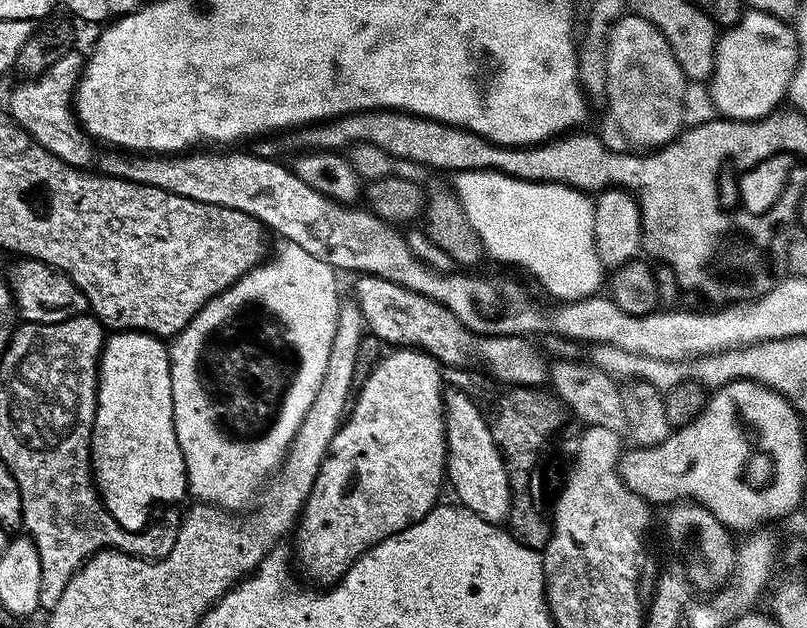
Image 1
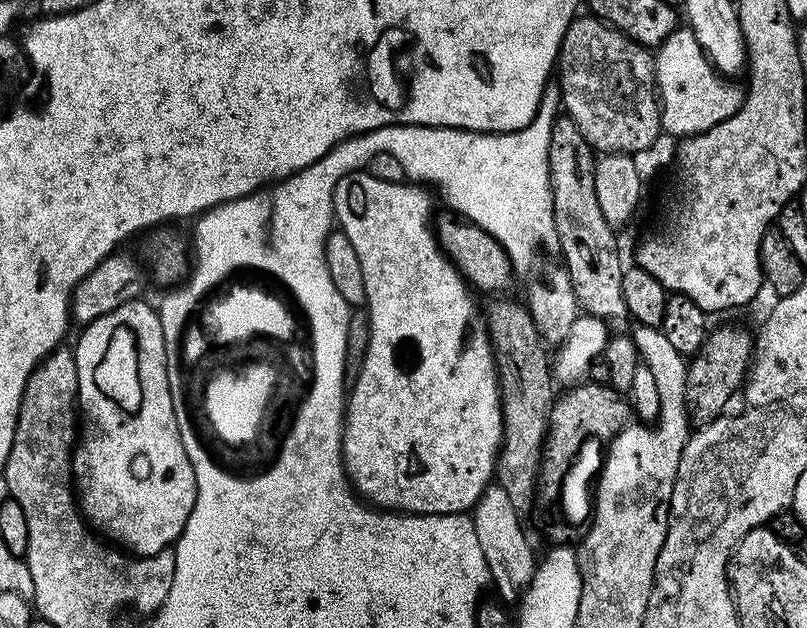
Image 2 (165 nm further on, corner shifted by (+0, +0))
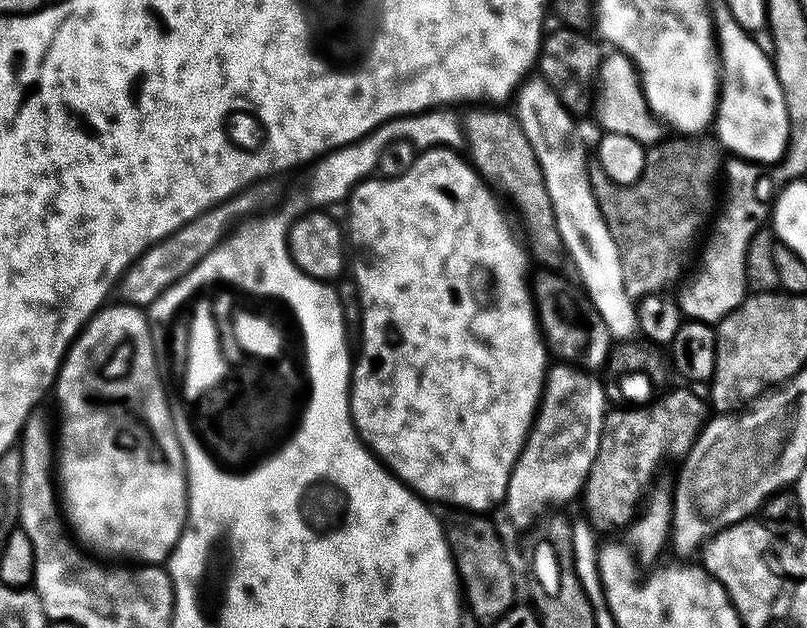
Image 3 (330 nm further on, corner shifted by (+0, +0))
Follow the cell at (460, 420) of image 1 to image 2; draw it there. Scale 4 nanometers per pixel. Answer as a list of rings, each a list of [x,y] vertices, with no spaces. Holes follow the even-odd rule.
[[[491,484],[472,510],[472,517],[478,546],[482,546],[482,554],[486,558],[491,587],[496,587],[501,601],[519,601],[536,573],[538,563],[538,556],[532,553],[532,548],[528,545],[528,536],[520,522],[521,515],[514,510],[506,490],[502,490],[497,484]]]

